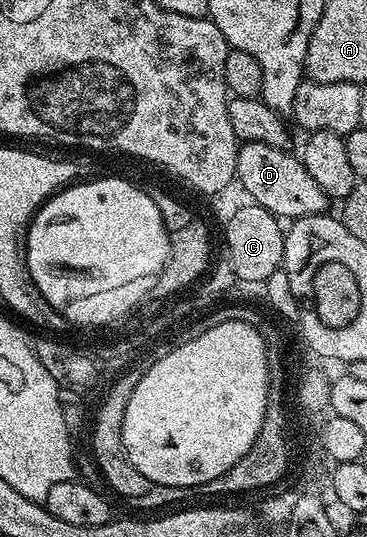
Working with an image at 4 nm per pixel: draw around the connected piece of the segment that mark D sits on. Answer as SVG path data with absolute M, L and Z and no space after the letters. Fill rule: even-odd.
M246 141L239 145L237 154L236 154L236 180L238 184L241 184L244 187L244 192L249 201L253 204L261 204L266 210L270 210L278 218L285 218L289 221L298 220L302 216L318 216L329 211L328 204L330 205L330 197L322 190L322 186L318 186L318 182L314 182L314 178L310 178L310 170L306 170L303 159L299 155L291 156L291 151L285 150L283 148L275 148L274 146L267 145L266 142L262 141Z

